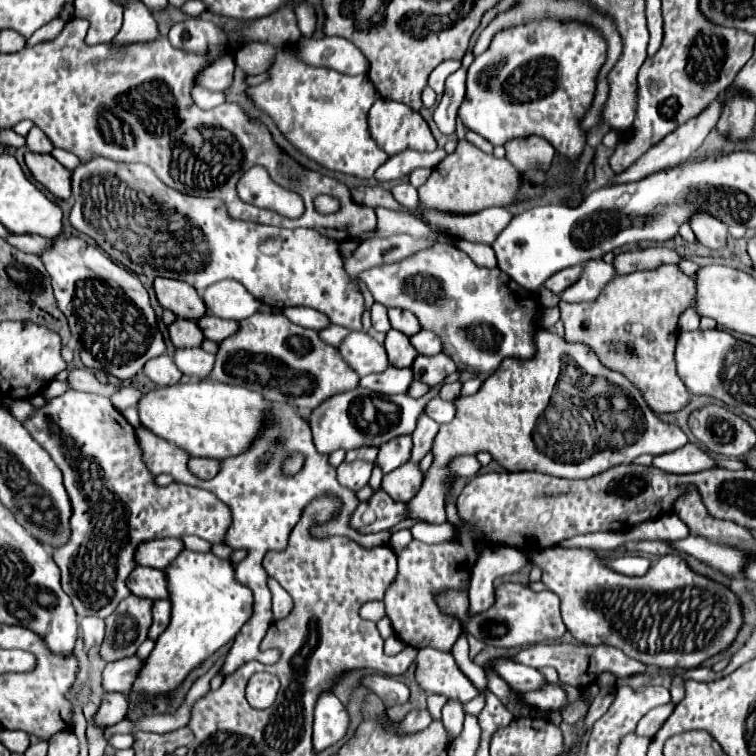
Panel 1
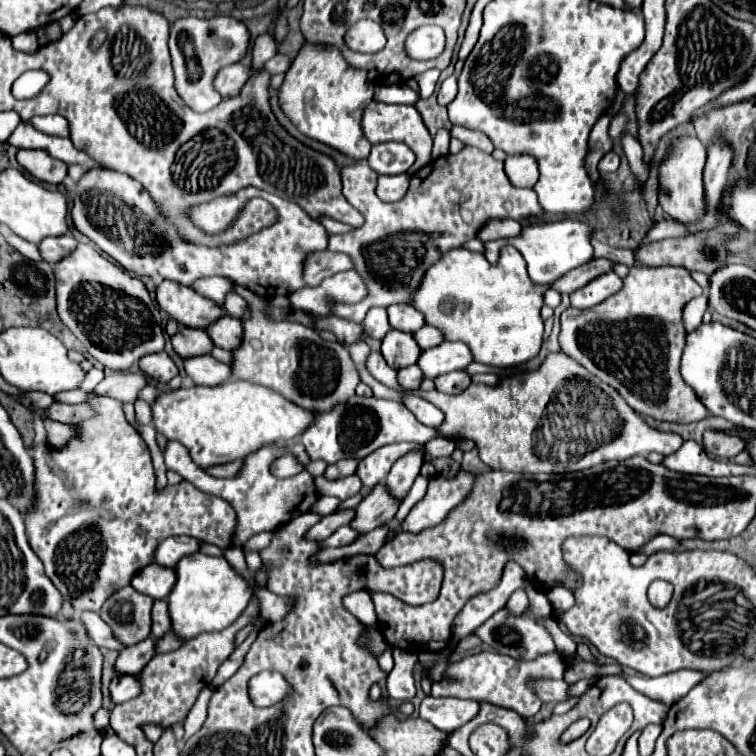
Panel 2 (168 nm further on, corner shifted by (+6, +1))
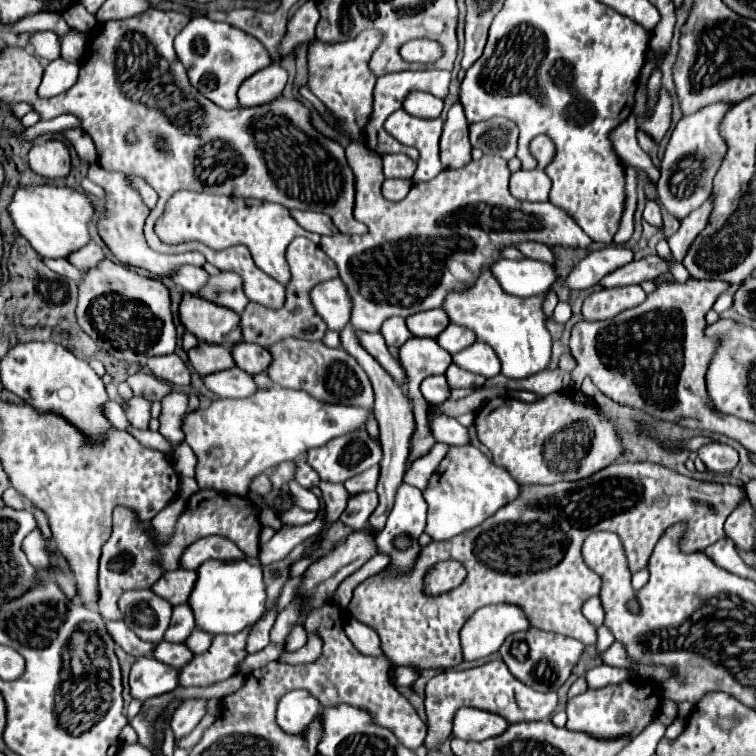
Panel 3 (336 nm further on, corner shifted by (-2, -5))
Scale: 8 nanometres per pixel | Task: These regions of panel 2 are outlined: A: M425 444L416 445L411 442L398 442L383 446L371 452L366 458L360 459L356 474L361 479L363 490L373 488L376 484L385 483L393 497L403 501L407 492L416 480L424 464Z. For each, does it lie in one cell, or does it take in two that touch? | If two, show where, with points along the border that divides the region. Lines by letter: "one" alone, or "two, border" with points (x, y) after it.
A: two, border (417, 447), (403, 454), (392, 464), (384, 482)

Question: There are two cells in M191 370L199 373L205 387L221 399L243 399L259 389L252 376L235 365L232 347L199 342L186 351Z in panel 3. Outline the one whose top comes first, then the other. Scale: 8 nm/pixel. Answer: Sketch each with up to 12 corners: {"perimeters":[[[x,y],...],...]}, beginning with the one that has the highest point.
{"perimeters":[[[199,342],[186,351],[202,377],[235,367],[232,347]],[[241,368],[204,376],[221,399],[243,399],[259,389]]]}

